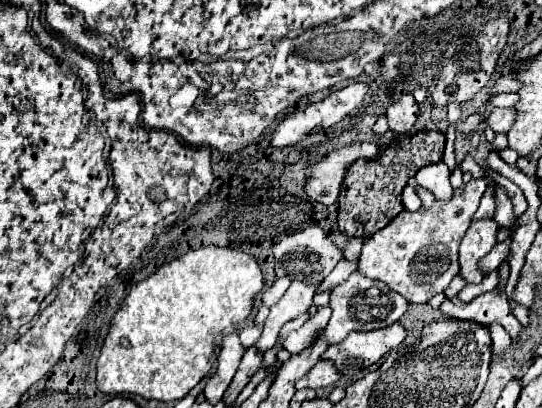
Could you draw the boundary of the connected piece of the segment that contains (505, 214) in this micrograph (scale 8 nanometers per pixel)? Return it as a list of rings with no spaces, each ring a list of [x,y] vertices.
[[[497,187],[495,190],[496,209],[494,219],[502,228],[510,228],[515,223],[515,216],[513,212],[513,205],[509,199],[506,191]]]

